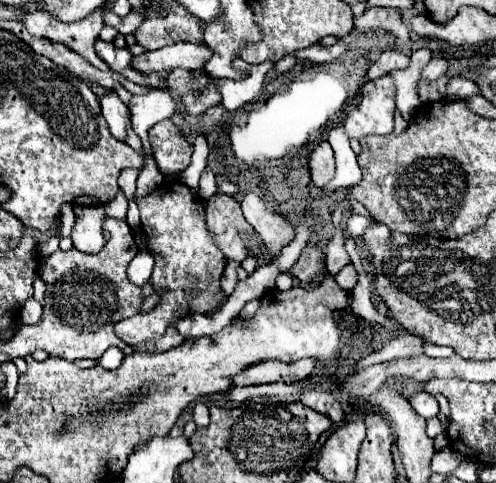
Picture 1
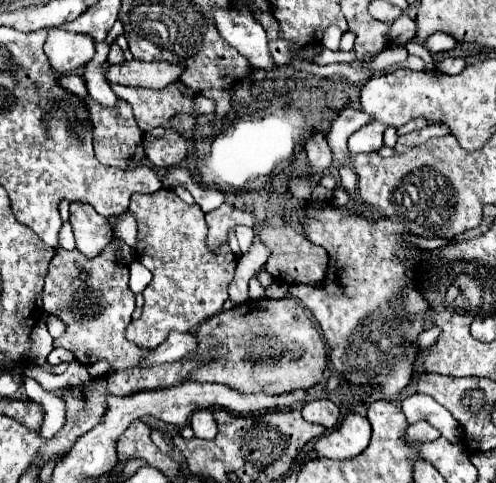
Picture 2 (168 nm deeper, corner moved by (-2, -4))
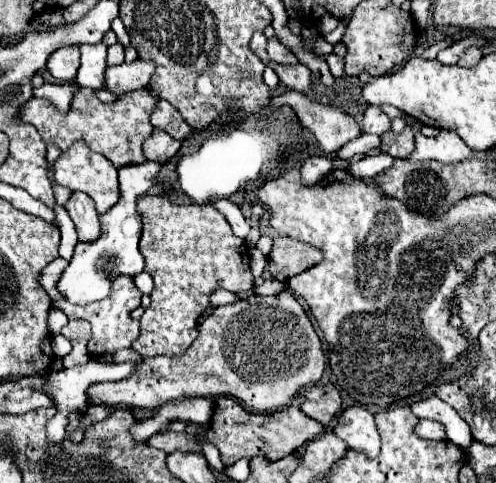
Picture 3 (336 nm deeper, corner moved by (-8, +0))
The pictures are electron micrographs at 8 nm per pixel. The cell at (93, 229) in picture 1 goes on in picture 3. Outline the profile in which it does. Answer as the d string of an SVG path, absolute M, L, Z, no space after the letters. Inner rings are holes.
M72 193L68 203L64 205L70 219L76 225L76 233L80 241L94 241L100 237L100 221L98 213L92 205L92 199L84 193Z

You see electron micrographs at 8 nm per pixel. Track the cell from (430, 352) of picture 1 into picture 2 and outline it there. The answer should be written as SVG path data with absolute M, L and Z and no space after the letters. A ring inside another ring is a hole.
M433 327L423 331L421 335L419 335L418 340L416 341L416 345L420 349L429 348L436 342L440 332L442 332L442 330L440 331L438 327Z

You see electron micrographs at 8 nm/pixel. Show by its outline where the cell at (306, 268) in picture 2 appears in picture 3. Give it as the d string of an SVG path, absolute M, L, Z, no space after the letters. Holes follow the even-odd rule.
M276 237L268 255L268 271L274 279L284 283L320 261L322 251L318 251L316 247L292 237Z

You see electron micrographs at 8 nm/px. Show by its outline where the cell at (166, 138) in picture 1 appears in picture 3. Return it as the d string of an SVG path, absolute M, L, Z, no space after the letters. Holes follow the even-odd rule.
M154 129L152 135L144 141L144 157L148 161L156 161L162 165L176 155L180 145L182 143L172 139L164 129Z

